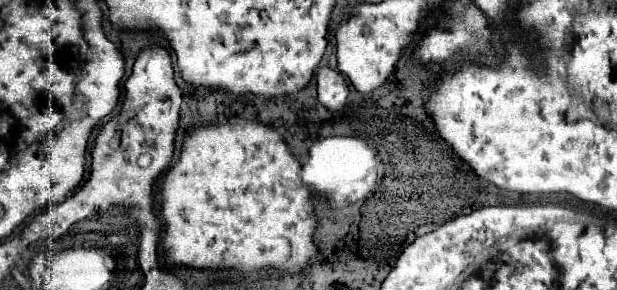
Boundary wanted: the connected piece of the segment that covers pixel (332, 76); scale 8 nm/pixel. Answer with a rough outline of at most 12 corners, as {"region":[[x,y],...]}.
{"region":[[331,67],[319,69],[319,101],[343,109],[349,95],[345,77]]}

